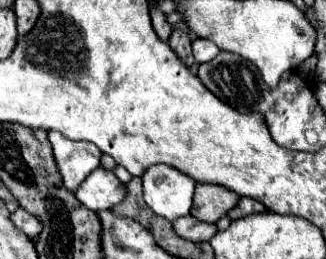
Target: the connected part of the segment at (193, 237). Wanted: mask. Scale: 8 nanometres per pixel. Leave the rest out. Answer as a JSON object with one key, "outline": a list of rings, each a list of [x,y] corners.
{"outline":[[[186,215],[186,217],[180,217],[176,221],[172,221],[172,227],[176,231],[176,235],[188,239],[188,241],[208,241],[210,237],[214,237],[216,233],[216,225],[212,223],[202,223],[198,219],[194,219],[192,215]]]}

